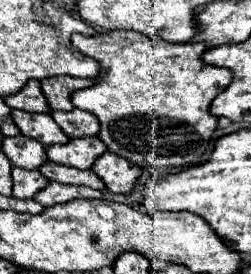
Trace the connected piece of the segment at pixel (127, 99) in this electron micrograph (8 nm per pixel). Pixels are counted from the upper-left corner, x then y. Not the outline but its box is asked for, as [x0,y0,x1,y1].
[71,30,231,168]

